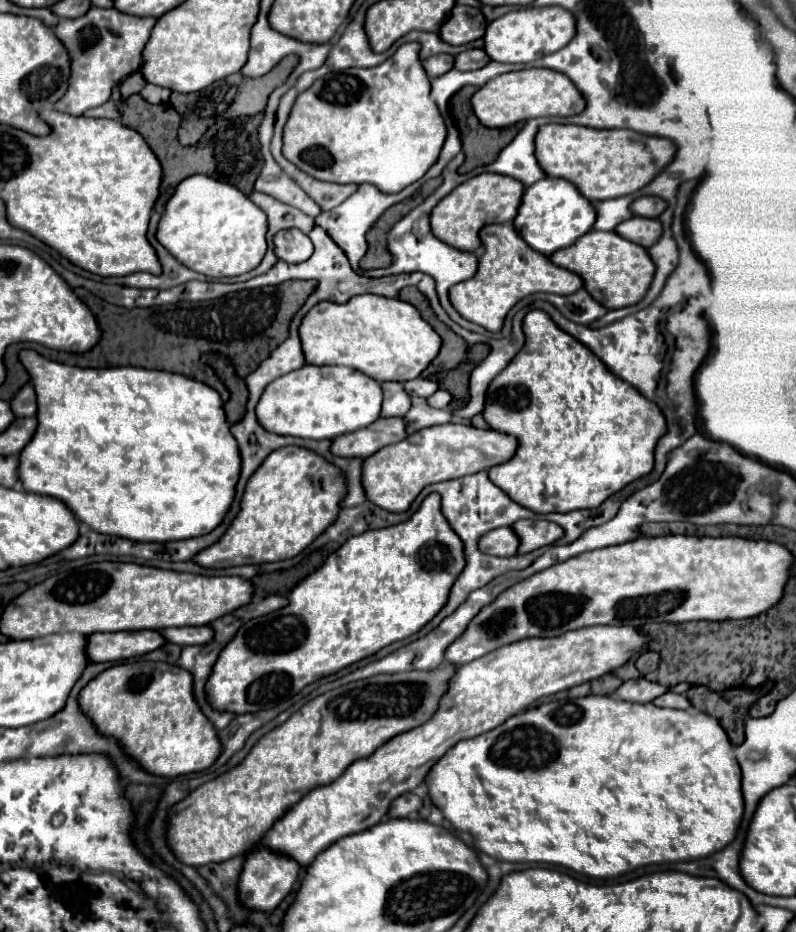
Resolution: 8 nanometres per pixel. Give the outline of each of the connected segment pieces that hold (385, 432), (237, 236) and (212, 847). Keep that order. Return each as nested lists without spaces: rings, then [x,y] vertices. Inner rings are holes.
[[[382,417],[368,429],[356,433],[346,433],[334,439],[332,453],[340,457],[370,457],[388,443],[398,443],[406,439],[406,423],[402,417]]]
[[[208,175],[184,179],[158,225],[158,241],[186,267],[208,277],[234,277],[260,265],[266,253],[266,213],[240,189]]]
[[[446,665],[430,671],[374,675],[374,677],[332,689],[308,701],[284,725],[264,735],[238,767],[230,769],[228,773],[220,775],[214,781],[200,785],[184,801],[174,805],[170,815],[170,833],[168,833],[170,847],[180,857],[180,861],[194,867],[220,863],[238,855],[246,855],[264,837],[264,833],[278,819],[282,819],[286,811],[292,805],[296,805],[306,793],[316,789],[316,785],[330,785],[354,761],[370,757],[380,745],[384,745],[392,737],[426,723],[436,713],[438,703],[446,695],[448,683],[456,673],[456,669],[458,669],[456,665]]]

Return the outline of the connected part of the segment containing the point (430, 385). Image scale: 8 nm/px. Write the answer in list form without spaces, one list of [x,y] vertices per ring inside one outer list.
[[[412,379],[404,383],[404,389],[408,395],[414,395],[414,397],[430,397],[432,393],[438,391],[438,383],[430,379]]]

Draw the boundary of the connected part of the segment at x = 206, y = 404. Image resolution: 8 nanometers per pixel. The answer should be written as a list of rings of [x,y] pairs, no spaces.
[[[32,349],[20,351],[20,361],[26,367],[26,371],[30,373],[32,385],[34,385],[34,391],[38,397],[38,429],[36,429],[32,441],[20,453],[18,475],[20,475],[20,481],[26,491],[62,499],[82,523],[90,525],[98,533],[118,535],[118,537],[132,539],[132,541],[164,543],[164,541],[190,539],[190,537],[206,535],[222,523],[222,519],[226,517],[226,513],[230,511],[230,505],[234,501],[242,459],[240,459],[238,443],[232,437],[228,421],[226,421],[224,403],[216,389],[212,389],[196,379],[184,377],[180,373],[170,373],[170,371],[156,371],[156,369],[142,369],[142,367],[133,366],[95,369],[62,365],[62,363],[56,363],[56,361],[50,361],[46,357],[38,355]]]

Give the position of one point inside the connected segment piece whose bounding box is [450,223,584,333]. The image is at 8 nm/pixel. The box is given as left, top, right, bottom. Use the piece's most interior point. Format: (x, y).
(509, 270)

